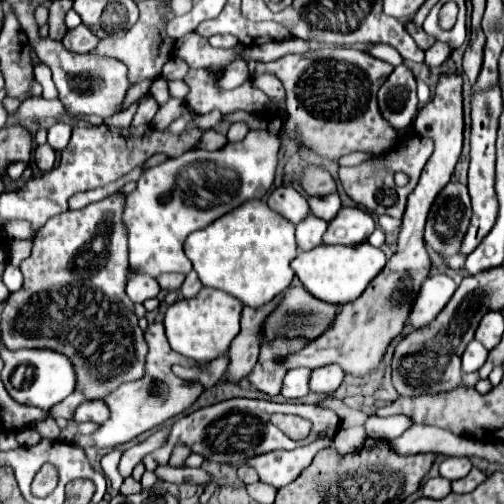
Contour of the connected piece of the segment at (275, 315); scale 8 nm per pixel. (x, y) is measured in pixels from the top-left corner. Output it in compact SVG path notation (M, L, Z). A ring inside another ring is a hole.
M294 286L286 292L282 304L266 318L264 340L274 336L306 336L314 340L326 330L326 324L334 320L336 308L334 304L314 300L306 288Z

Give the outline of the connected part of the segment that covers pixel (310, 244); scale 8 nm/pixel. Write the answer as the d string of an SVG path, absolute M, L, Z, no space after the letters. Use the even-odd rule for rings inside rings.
M308 214L306 220L302 220L302 224L296 226L296 242L298 242L298 248L302 252L306 250L312 250L316 246L322 244L322 236L326 232L326 222L316 218L314 214Z

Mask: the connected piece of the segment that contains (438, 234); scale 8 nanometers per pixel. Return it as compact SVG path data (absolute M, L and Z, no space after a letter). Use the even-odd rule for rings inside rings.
M448 182L442 192L436 196L426 228L424 240L438 252L438 254L456 254L462 236L466 234L468 222L472 216L470 196L466 184Z

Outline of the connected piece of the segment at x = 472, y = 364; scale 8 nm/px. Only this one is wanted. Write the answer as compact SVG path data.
M472 340L462 354L462 370L478 372L482 368L482 364L486 362L486 358L488 358L488 350L482 344L478 344L478 340Z

